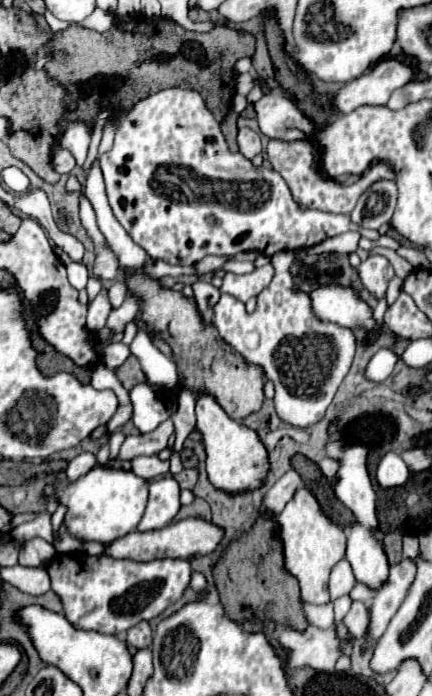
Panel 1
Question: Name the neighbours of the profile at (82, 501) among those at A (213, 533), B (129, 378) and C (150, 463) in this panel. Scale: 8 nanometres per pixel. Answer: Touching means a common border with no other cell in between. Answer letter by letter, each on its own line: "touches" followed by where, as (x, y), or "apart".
A: touches (122, 536)
B: apart
C: touches (138, 475)

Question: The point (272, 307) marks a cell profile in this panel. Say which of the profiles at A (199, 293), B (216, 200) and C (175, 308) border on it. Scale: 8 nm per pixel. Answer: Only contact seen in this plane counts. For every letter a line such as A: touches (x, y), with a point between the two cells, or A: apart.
A: touches (213, 306)
B: touches (282, 250)
C: touches (237, 352)

